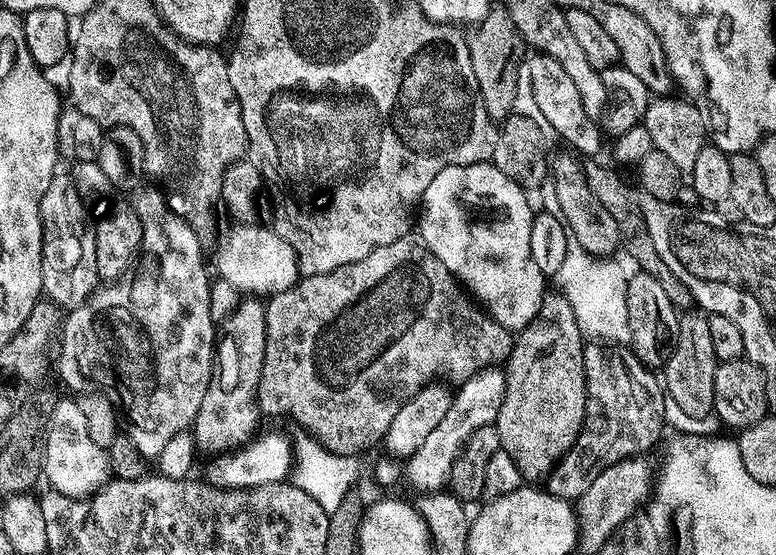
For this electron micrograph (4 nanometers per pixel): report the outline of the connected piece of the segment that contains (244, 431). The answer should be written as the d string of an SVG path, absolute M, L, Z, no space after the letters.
M244 298L237 303L236 309L223 321L222 335L216 345L216 362L214 375L206 394L202 398L202 406L198 406L196 423L194 425L194 439L197 449L234 450L248 443L257 435L256 419L261 419L261 412L256 406L256 390L262 378L262 362L266 358L266 304L260 298Z

